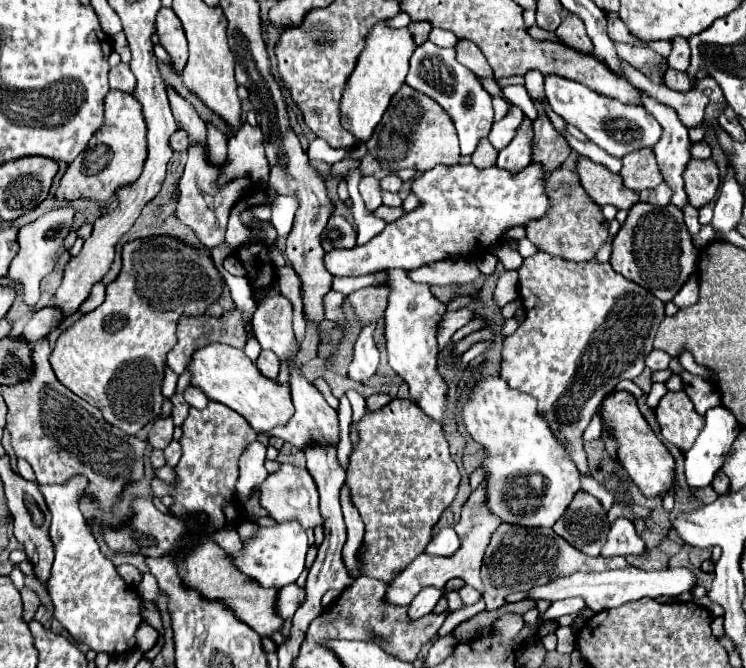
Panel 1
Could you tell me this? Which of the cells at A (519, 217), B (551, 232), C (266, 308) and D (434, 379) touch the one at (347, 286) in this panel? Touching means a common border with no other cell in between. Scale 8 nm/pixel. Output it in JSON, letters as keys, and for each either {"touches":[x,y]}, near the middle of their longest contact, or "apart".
{"A":{"touches":[358,275]},"B":"apart","C":"apart","D":{"touches":[385,276]}}

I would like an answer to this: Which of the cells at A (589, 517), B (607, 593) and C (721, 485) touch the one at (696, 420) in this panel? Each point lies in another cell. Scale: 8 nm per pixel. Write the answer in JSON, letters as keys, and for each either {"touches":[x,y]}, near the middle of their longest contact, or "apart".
{"A":"apart","B":"apart","C":"apart"}

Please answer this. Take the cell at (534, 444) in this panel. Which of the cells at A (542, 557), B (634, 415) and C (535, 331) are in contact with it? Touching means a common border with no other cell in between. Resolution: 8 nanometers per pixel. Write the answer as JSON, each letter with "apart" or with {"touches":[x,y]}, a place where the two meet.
{"A":{"touches":[525,526]},"B":"apart","C":{"touches":[546,420]}}

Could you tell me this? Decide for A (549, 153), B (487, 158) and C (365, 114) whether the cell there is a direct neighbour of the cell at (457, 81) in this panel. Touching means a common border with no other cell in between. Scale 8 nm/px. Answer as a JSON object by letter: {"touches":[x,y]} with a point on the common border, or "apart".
{"A":"apart","B":{"touches":[477,145]},"C":{"touches":[409,64]}}

